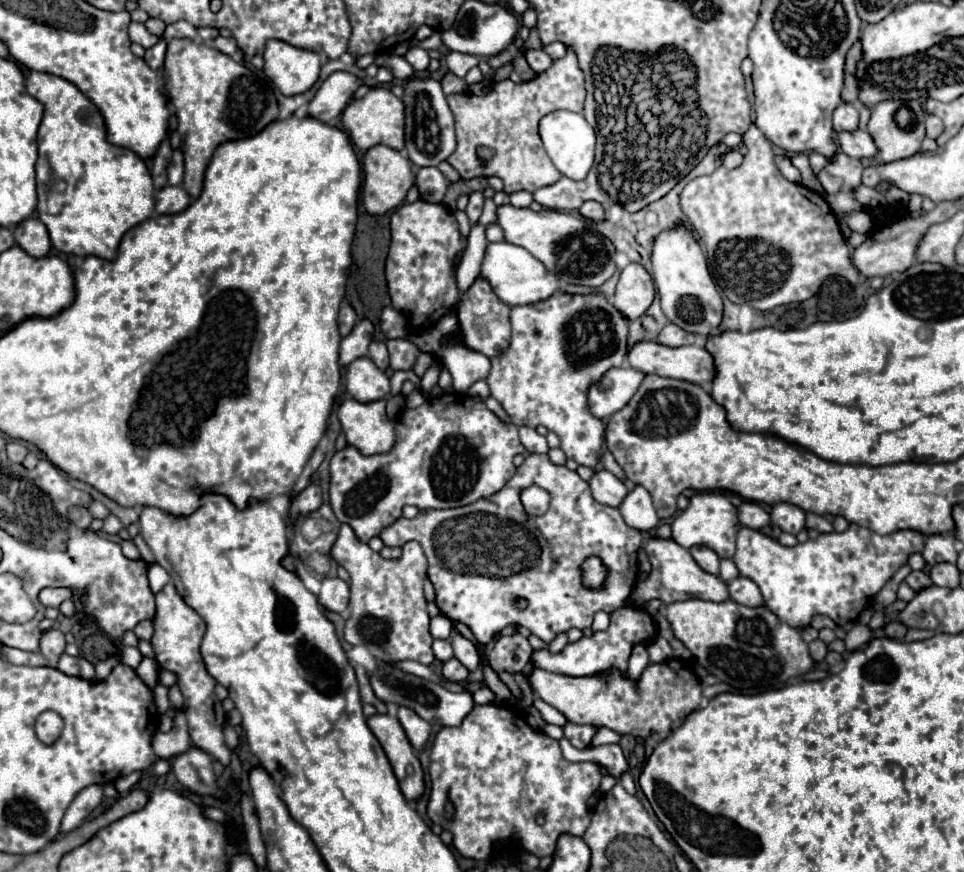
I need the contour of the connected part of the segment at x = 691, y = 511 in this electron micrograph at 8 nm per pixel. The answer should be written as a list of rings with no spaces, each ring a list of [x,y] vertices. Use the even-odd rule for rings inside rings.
[[[697,492],[691,500],[687,510],[683,510],[671,524],[673,540],[683,548],[691,546],[707,546],[717,552],[719,558],[731,558],[735,552],[735,534],[739,530],[737,510],[727,500],[727,496],[719,492]]]

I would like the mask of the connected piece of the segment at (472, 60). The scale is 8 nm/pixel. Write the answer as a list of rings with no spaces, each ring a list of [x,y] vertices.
[[[449,52],[447,58],[445,58],[445,62],[447,62],[447,70],[453,72],[455,76],[459,76],[459,78],[465,78],[465,74],[467,74],[473,66],[479,64],[475,56],[471,56],[471,54],[461,54],[461,52]]]

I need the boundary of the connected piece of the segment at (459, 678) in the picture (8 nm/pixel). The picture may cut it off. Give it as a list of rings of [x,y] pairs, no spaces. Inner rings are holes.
[[[451,658],[443,664],[443,678],[451,680],[451,682],[465,682],[467,680],[467,668],[457,658]]]

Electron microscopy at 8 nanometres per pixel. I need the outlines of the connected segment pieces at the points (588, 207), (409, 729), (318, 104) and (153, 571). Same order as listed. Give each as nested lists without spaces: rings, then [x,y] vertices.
[[[585,202],[585,204],[579,208],[579,212],[581,212],[585,218],[593,220],[593,222],[601,222],[601,220],[603,220],[603,206],[601,206],[599,202]]]
[[[405,706],[399,708],[397,718],[399,718],[401,726],[405,728],[407,738],[409,738],[409,742],[413,744],[413,748],[421,750],[421,748],[427,744],[427,740],[429,740],[431,724],[427,724],[427,720],[423,720],[415,710],[405,708]]]
[[[349,72],[331,74],[309,102],[307,114],[325,124],[331,124],[331,120],[337,122],[359,84],[363,84],[363,80],[355,78]]]
[[[157,562],[149,566],[149,586],[153,592],[159,592],[169,582],[169,574],[165,568],[161,568]]]

